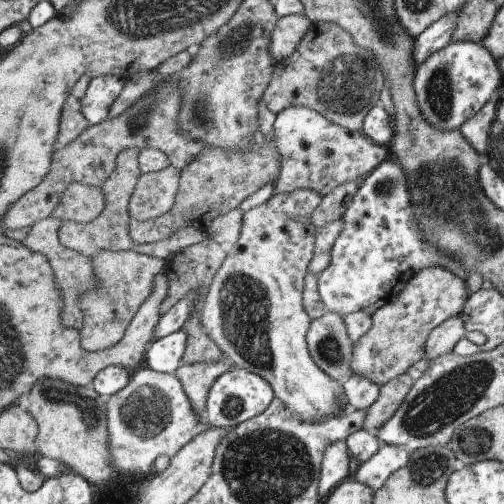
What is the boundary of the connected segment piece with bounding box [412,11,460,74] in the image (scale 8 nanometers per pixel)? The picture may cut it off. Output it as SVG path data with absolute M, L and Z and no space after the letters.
M450 12L446 16L442 16L440 20L436 20L419 34L414 40L414 48L412 48L412 60L414 60L414 74L418 70L420 64L424 64L434 52L442 50L444 46L452 41L452 34L456 28L456 16L458 12Z

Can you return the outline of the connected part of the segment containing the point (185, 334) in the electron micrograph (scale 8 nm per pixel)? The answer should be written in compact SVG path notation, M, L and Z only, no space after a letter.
M185 328L158 340L148 351L145 365L163 373L174 373L185 364L190 332Z

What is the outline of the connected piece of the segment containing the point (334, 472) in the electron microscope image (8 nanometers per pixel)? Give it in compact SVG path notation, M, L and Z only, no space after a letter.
M338 440L330 444L332 450L328 450L328 458L324 460L324 478L320 478L320 500L328 498L328 495L347 478L350 478L348 464L348 448L346 440Z

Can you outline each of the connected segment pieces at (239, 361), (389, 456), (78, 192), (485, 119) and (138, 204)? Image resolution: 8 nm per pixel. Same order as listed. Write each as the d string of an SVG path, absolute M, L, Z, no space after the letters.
M299 188L292 194L274 194L273 197L266 201L264 204L254 207L246 212L243 220L243 233L235 244L232 250L228 253L228 260L224 262L222 270L218 272L218 276L214 278L212 288L210 289L210 296L206 300L206 306L202 310L200 317L204 322L204 328L208 331L208 334L212 336L218 344L222 347L226 356L233 359L233 362L237 364L240 369L246 369L253 373L259 374L264 378L267 378L272 386L275 387L276 396L284 400L284 404L296 412L300 416L302 422L308 422L308 424L316 424L320 420L326 420L326 418L338 418L342 416L340 410L342 408L342 402L340 402L340 396L344 393L342 384L336 382L336 379L330 378L324 370L320 370L319 366L316 366L315 359L312 358L310 347L307 345L307 332L311 328L311 315L306 311L306 307L302 306L302 286L307 284L306 268L308 264L311 264L312 260L312 248L314 248L314 236L308 232L308 230L314 230L312 222L308 220L308 216L304 214L312 214L318 205L320 204L321 196L316 190L308 190L308 188Z
M379 442L376 454L359 464L354 478L373 491L380 490L390 474L404 468L410 462L410 453L405 447Z
M72 184L53 216L60 220L74 220L84 224L96 222L98 216L106 212L105 195L106 192L101 188Z
M495 92L492 98L484 104L484 108L482 108L476 116L472 116L470 120L466 120L459 128L459 131L462 133L462 138L464 138L484 160L488 158L488 136L490 136L490 130L492 130L496 109L500 101L497 92Z
M172 165L160 173L143 173L130 204L132 218L146 222L170 214L178 202L182 172Z

